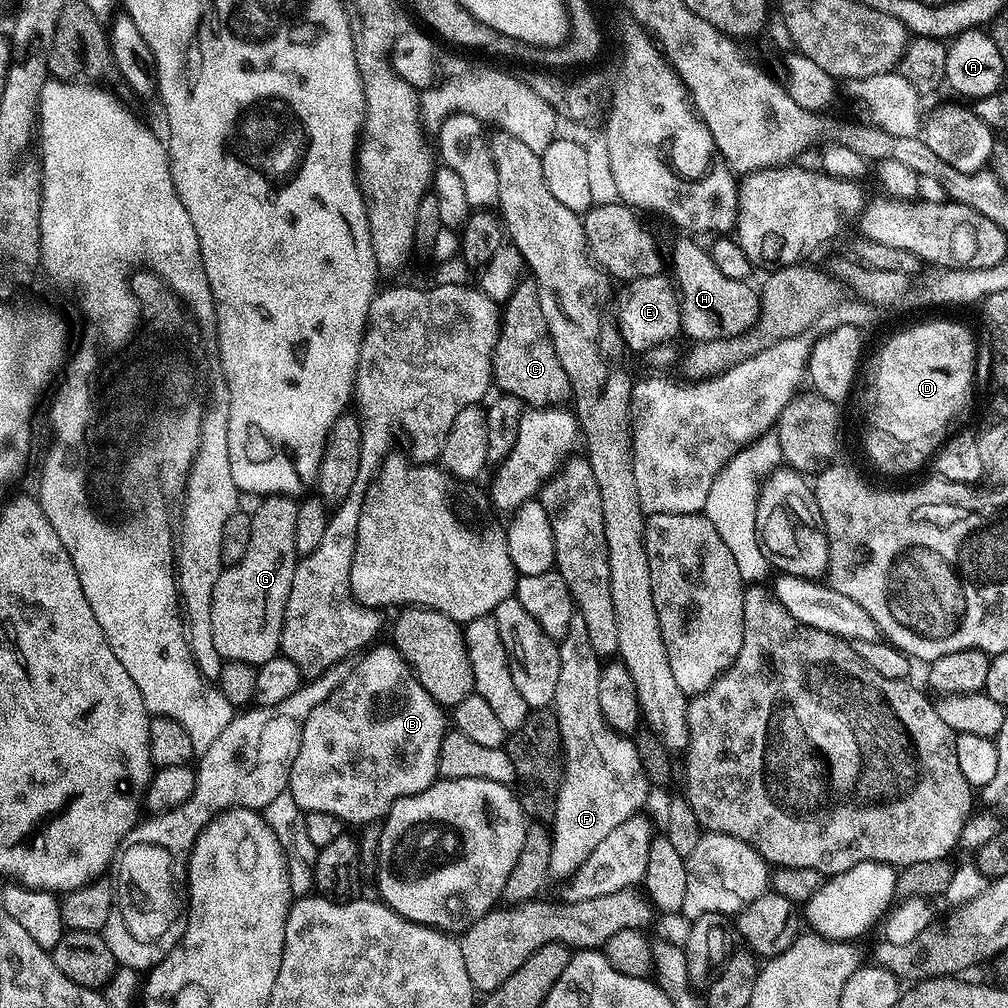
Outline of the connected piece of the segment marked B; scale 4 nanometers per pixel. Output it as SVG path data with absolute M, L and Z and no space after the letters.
M387 646L388 648L376 647L369 647L359 657L361 660L352 664L352 672L346 678L346 682L342 682L342 686L338 686L338 690L334 690L330 694L330 698L326 698L326 702L318 702L318 706L314 706L314 710L310 710L310 718L306 718L302 730L302 746L298 746L298 758L294 758L294 766L290 770L290 778L288 779L288 791L291 792L294 802L298 802L298 806L304 813L334 814L348 826L352 826L352 824L363 826L379 821L387 816L394 801L400 799L400 797L413 796L435 784L438 779L436 770L438 750L446 731L446 725L444 725L444 720L446 724L445 709L436 704L434 698L430 698L430 694L426 694L426 690L422 690L418 678L412 673L408 663L400 657L400 653L392 646Z

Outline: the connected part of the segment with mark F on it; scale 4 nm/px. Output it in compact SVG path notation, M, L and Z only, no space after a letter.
M579 614L573 615L572 620L568 623L568 631L565 632L563 640L559 641L560 649L560 665L558 666L558 690L554 701L554 711L558 718L558 726L560 727L560 740L564 743L564 779L560 785L560 793L556 799L556 814L554 823L550 828L552 838L552 849L550 850L550 873L553 877L561 876L567 878L572 873L579 870L582 862L586 862L586 858L590 858L590 854L594 850L594 846L598 846L598 842L602 842L602 838L606 838L606 834L610 834L610 830L614 830L614 826L622 826L622 822L626 822L626 818L637 815L641 811L640 808L648 800L648 791L650 785L646 774L642 770L642 762L636 753L636 745L629 737L621 736L620 733L608 727L608 723L602 718L602 706L598 706L598 678L602 667L601 661L595 652L592 651L590 642L586 638L586 626L582 622Z

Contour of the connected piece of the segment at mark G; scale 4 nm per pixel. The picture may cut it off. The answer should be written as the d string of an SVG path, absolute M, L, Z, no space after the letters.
M268 494L251 513L250 547L242 562L229 564L214 582L210 598L210 630L214 638L214 650L218 650L221 661L233 660L257 666L270 662L281 651L284 638L284 611L290 598L290 586L294 582L294 570L298 553L294 546L294 529L298 519L298 503L288 494Z

